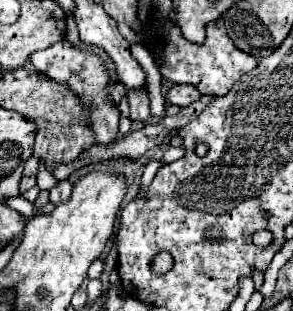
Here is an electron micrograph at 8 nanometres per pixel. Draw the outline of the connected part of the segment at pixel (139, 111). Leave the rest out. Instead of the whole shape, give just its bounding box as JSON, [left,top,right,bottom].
[127,89,151,123]

